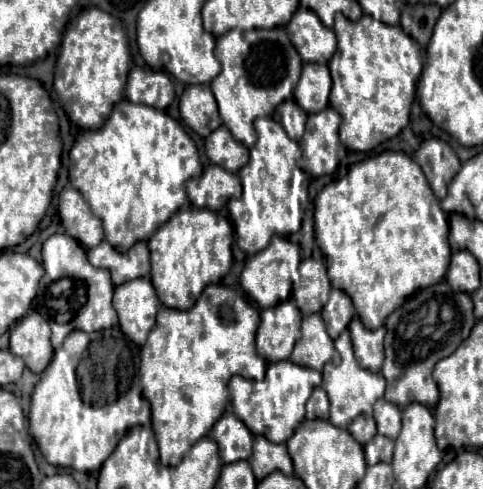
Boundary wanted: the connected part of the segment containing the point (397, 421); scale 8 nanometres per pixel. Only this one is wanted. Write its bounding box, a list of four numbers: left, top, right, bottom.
[373,400,401,438]

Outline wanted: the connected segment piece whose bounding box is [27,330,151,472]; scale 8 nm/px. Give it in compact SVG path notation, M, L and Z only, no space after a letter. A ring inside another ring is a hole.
M73 330L65 338L63 346L55 350L51 364L41 374L41 380L35 384L27 416L29 432L37 440L45 460L49 464L73 468L79 472L97 472L117 446L119 438L131 426L147 426L151 422L151 406L149 400L145 400L145 396L141 394L139 386L129 388L125 396L121 396L113 404L107 404L107 408L87 406L81 402L75 368L89 343L89 334L81 330Z

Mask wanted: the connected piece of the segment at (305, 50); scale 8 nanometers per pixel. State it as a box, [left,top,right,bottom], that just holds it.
[287,8,337,64]

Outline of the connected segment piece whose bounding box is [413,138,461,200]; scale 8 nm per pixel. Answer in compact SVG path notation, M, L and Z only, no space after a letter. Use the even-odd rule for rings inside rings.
M429 138L413 154L413 158L417 160L423 174L427 176L427 182L433 188L435 196L443 200L447 196L449 182L461 168L461 162L453 152L453 148L439 138Z

